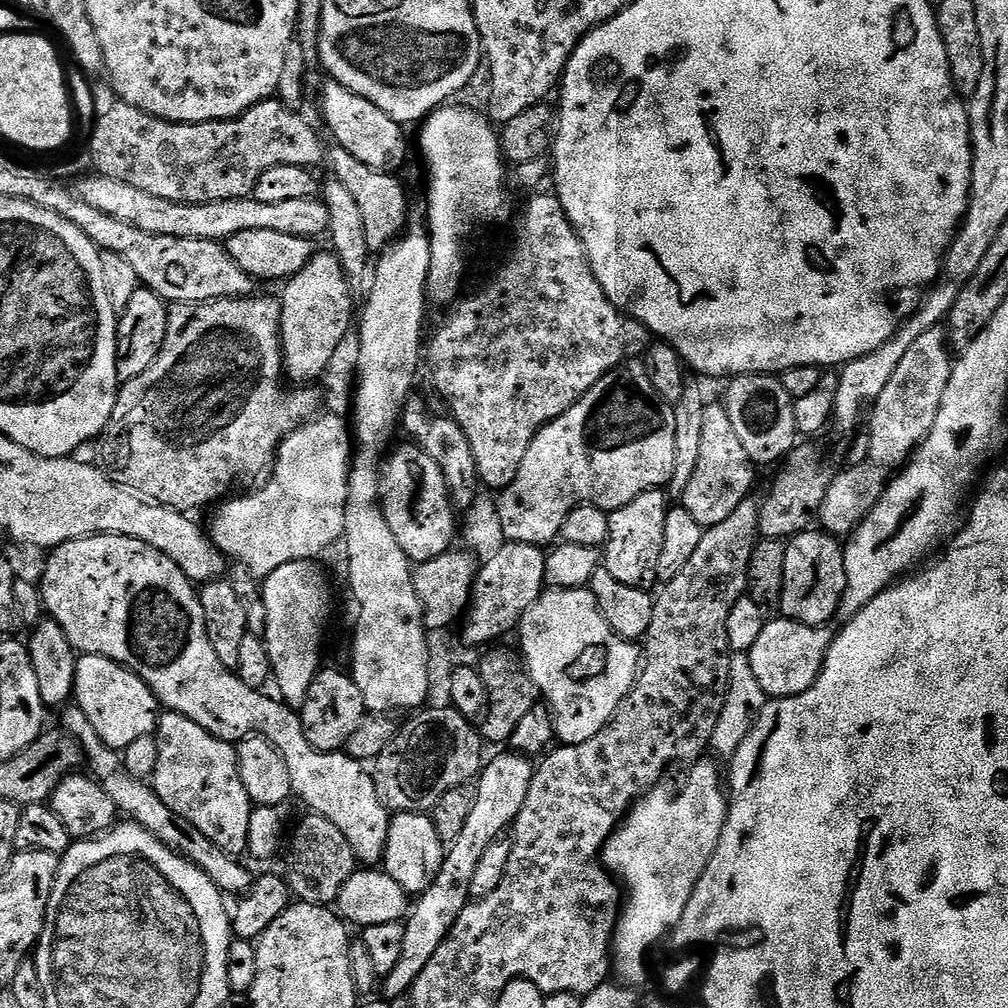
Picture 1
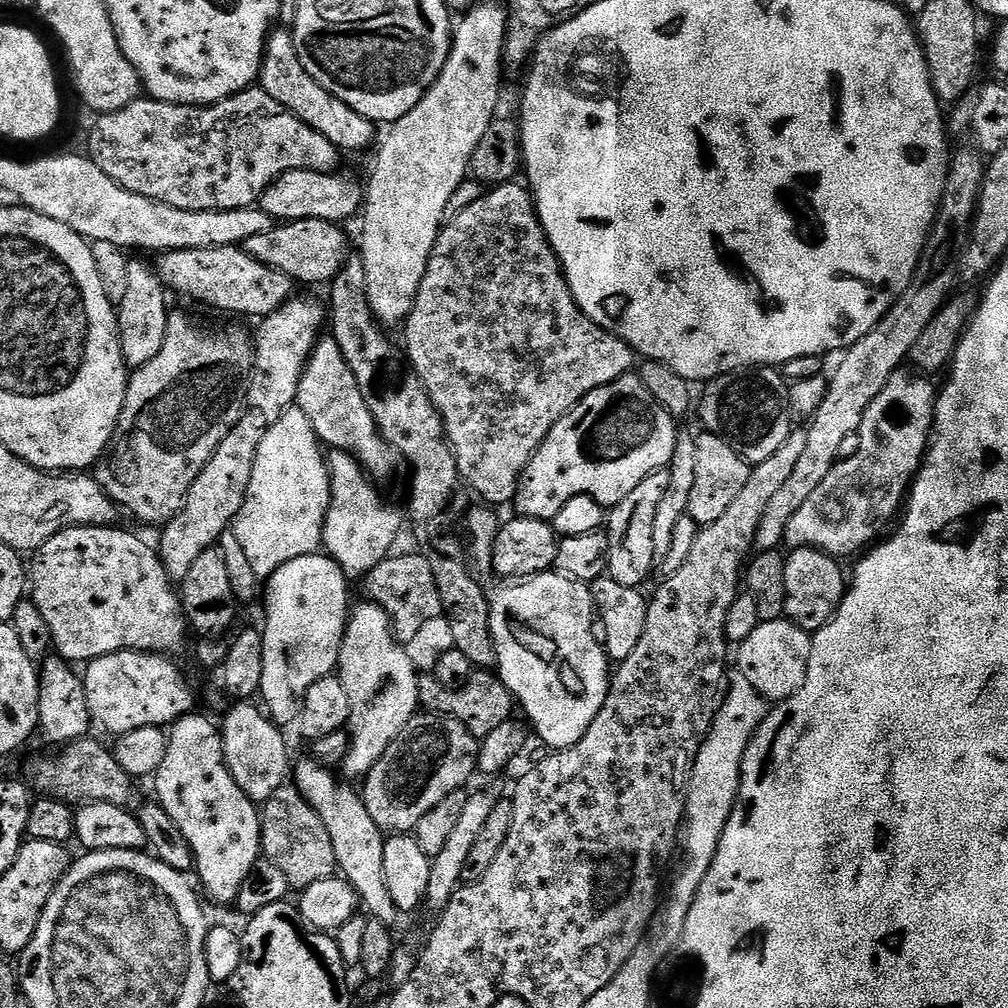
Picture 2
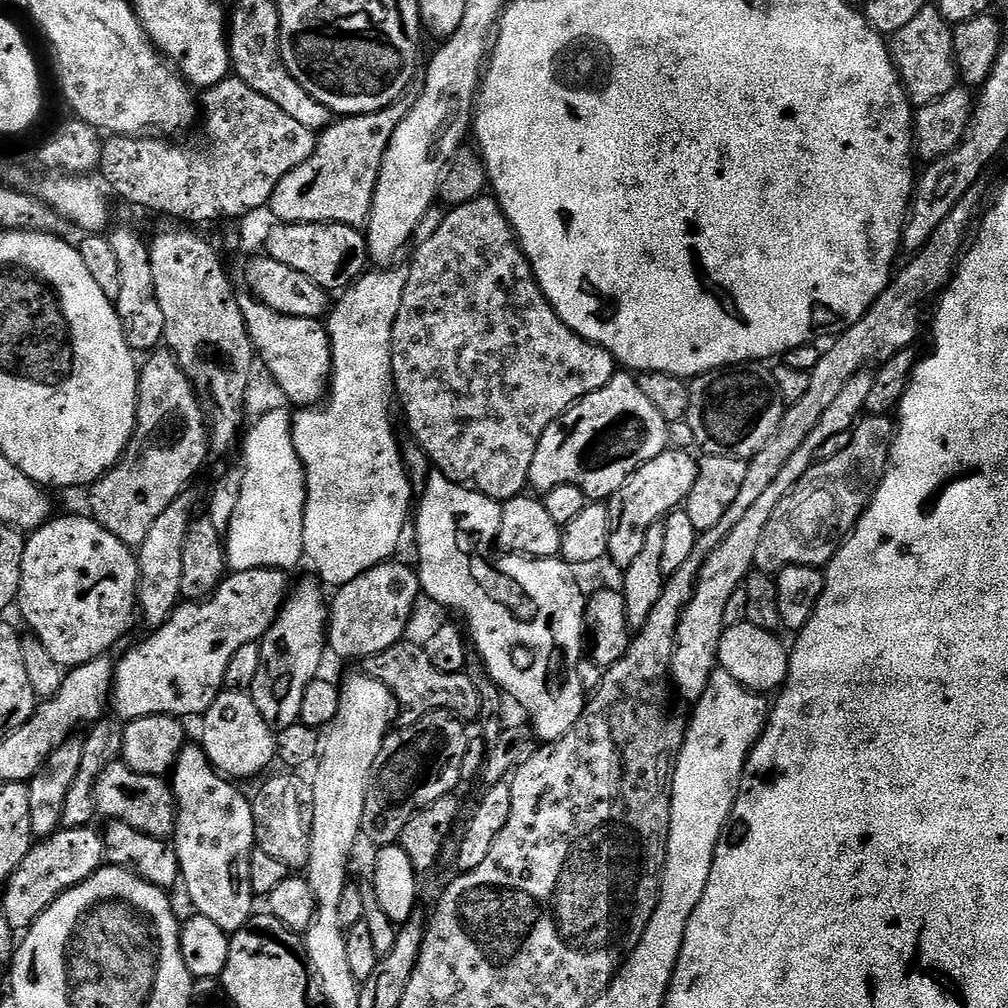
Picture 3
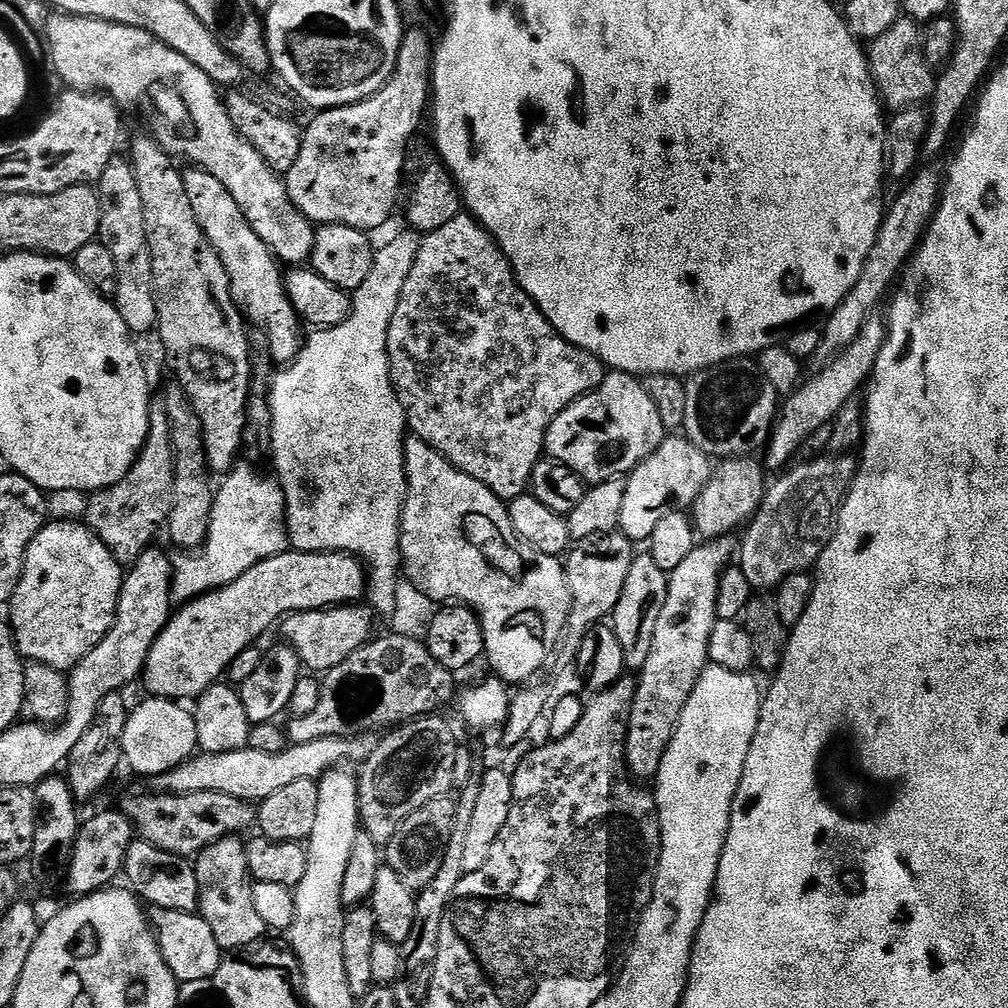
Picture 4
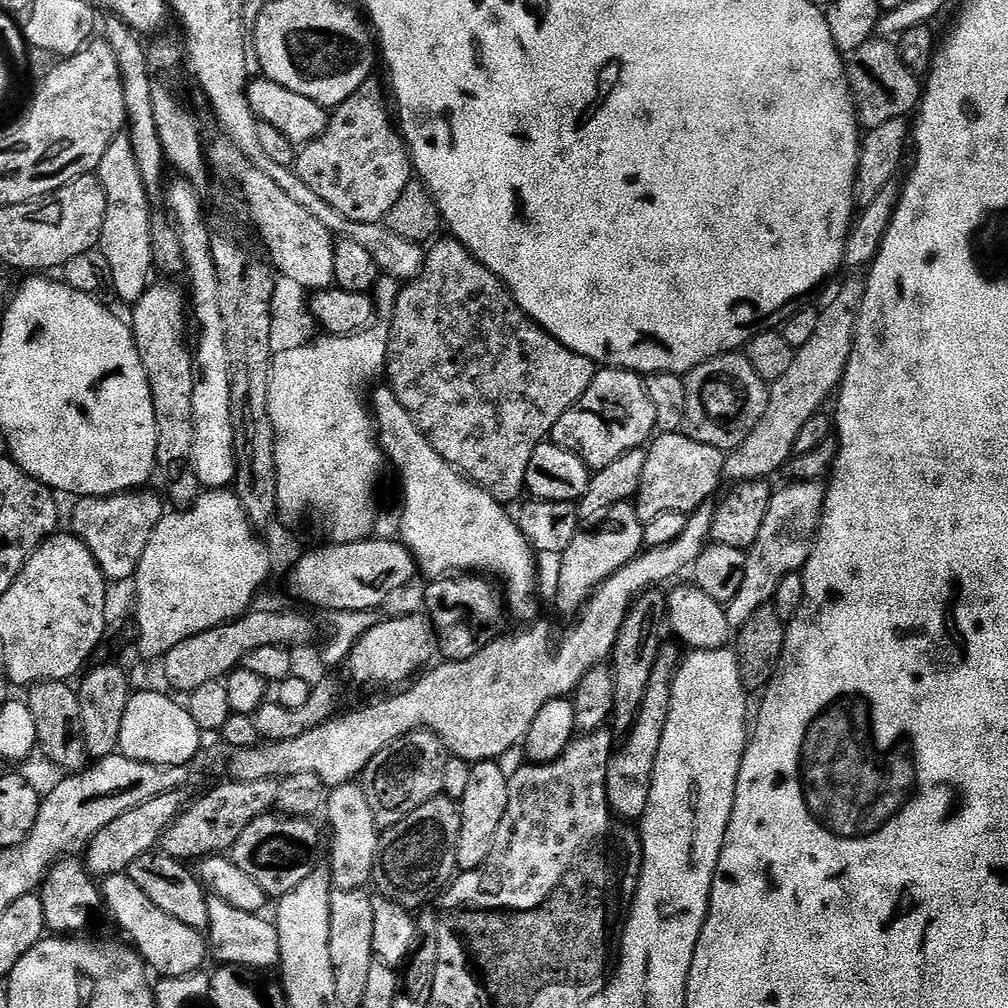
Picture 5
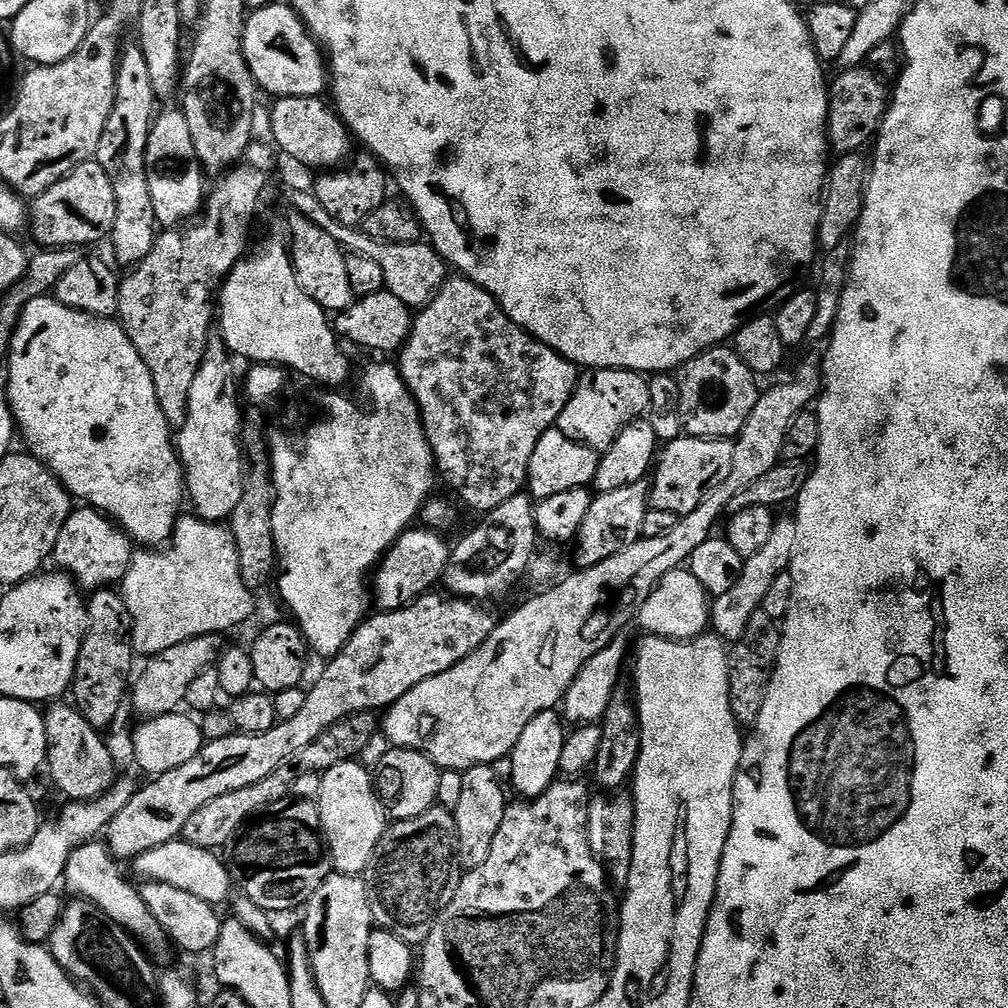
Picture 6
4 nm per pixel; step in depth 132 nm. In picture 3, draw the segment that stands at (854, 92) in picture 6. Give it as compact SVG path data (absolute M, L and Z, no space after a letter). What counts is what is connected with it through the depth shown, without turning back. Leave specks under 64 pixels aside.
M934 6L918 10L917 16L902 30L891 33L890 51L896 71L904 83L904 91L913 105L933 104L946 95L951 88L957 87L958 73L956 55L952 41L953 25Z

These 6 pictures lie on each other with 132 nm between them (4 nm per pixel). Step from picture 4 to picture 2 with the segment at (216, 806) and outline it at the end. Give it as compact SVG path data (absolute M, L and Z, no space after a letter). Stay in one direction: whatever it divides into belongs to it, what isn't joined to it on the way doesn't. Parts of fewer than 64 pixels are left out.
M93 738L75 740L57 756L40 756L32 764L27 779L37 793L54 800L63 800L73 806L81 802L110 802L128 808L132 800L132 780L129 769L118 766L111 747L99 744Z

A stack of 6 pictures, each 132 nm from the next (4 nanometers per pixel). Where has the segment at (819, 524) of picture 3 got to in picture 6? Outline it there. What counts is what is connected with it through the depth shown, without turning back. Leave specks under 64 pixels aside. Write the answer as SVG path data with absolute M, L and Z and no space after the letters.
M777 519L774 534L770 534L766 546L762 546L762 550L758 550L758 554L745 559L744 569L733 588L711 601L710 628L721 641L735 642L743 638L752 615L763 609L766 593L769 592L770 586L774 586L774 578L778 578L791 569L794 550L797 546L798 530L795 519Z

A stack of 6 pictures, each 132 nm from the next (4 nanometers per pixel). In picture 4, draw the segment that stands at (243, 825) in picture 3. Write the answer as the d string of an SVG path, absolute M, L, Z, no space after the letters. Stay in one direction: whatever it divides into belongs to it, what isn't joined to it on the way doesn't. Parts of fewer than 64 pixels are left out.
M239 835L223 836L218 842L201 850L200 855L195 857L194 867L200 891L198 912L210 930L214 930L214 938L218 938L220 949L239 950L261 943L269 929L254 906L254 881L246 862L245 841Z

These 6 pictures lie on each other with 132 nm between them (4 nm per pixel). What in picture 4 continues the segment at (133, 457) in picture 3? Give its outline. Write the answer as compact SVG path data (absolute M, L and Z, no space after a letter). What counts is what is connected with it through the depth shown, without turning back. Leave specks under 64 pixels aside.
M163 410L152 413L144 449L132 469L118 482L100 492L91 493L86 523L100 541L108 547L122 566L130 566L150 545L156 531L163 529L172 509L174 486L174 453L172 425Z

